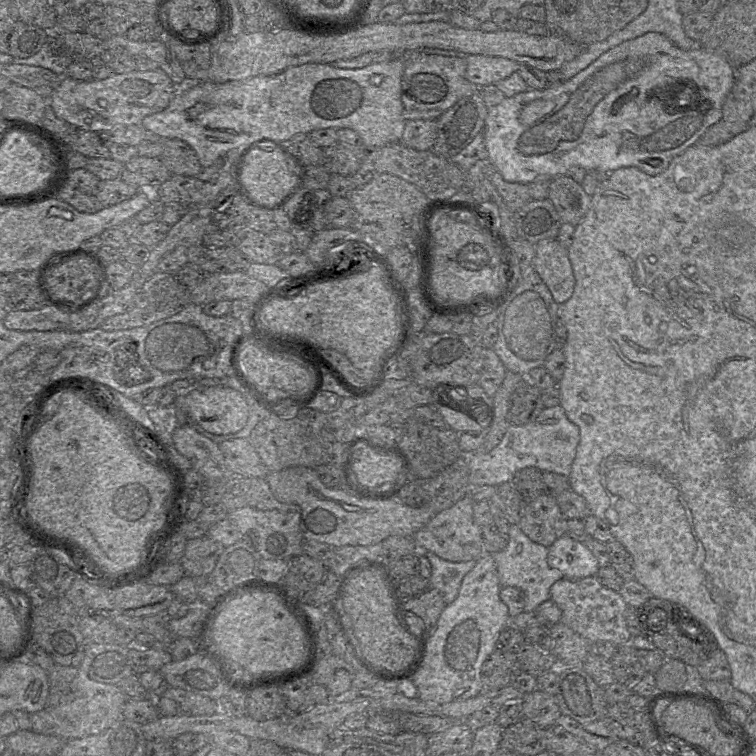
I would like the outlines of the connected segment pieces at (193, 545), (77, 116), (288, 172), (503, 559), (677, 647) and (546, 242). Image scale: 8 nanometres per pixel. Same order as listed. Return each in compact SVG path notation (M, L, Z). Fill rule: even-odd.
M207 535L187 539L186 547L180 564L185 575L191 577L209 576L223 552L224 546Z
M161 69L114 73L106 79L75 80L68 76L48 98L48 105L60 119L87 131L107 133L114 128L141 125L147 115L165 109L178 87Z
M254 149L244 158L241 165L241 182L252 199L271 205L278 202L295 185L294 169L294 164L290 166L279 151Z
M510 525L508 545L502 551L491 554L496 562L501 586L518 587L524 592L525 612L534 611L540 604L551 599L551 586L564 577L561 571L548 565L548 549L532 541L518 525Z
M651 596L637 609L640 635L652 642L665 658L680 659L698 667L720 649L713 632L682 605Z
M543 239L534 245L532 268L548 287L554 301L562 305L571 297L575 286L568 251L557 239Z

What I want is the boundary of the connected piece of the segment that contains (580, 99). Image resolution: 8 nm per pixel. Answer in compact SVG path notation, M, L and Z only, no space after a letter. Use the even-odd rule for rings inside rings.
M648 32L604 52L589 66L559 86L547 86L544 89L528 89L512 97L506 97L498 105L489 108L483 130L487 158L493 163L496 171L501 174L504 180L521 184L529 184L538 176L556 177L566 175L572 167L581 167L587 171L600 170L605 173L611 173L614 170L624 167L636 167L650 176L656 176L665 171L675 157L698 143L707 129L722 118L723 104L733 88L735 78L736 69L722 55L708 51L702 47L682 50L675 46L666 36L656 32ZM681 88L692 89L692 102L686 102L686 96L683 96L683 105L679 107L679 110L683 110L683 118L682 116L677 116L676 106L673 106L673 93ZM536 99L552 100L555 102L555 107L550 113L532 125L520 123L519 114L522 108L527 103Z

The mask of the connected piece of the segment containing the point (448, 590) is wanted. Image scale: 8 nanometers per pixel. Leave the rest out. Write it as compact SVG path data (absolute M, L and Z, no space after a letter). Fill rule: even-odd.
M432 552L423 554L432 567L429 578L430 588L438 590L446 604L452 603L458 595L464 576L474 568L476 560L450 562Z

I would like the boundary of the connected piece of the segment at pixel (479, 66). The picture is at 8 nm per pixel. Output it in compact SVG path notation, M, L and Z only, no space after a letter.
M467 55L465 60L466 79L480 88L509 77L520 66L513 60L487 55Z

